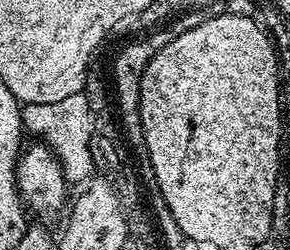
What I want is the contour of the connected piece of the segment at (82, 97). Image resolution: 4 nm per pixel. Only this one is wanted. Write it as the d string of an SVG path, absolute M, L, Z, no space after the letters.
M86 93L74 94L68 99L50 104L31 104L22 107L23 127L41 137L52 154L58 159L63 170L63 178L69 184L88 181L94 173L94 162L91 152L91 138L94 130L94 118L88 106Z

